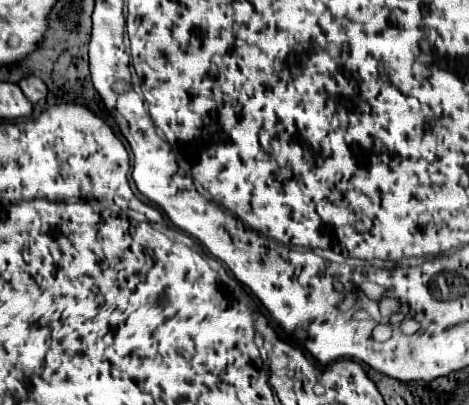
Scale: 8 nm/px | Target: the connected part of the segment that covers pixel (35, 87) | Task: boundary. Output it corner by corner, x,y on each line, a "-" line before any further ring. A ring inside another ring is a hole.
33,75
25,77
19,81
19,87
31,103
39,103
41,99
47,97
47,85
39,77
33,77

